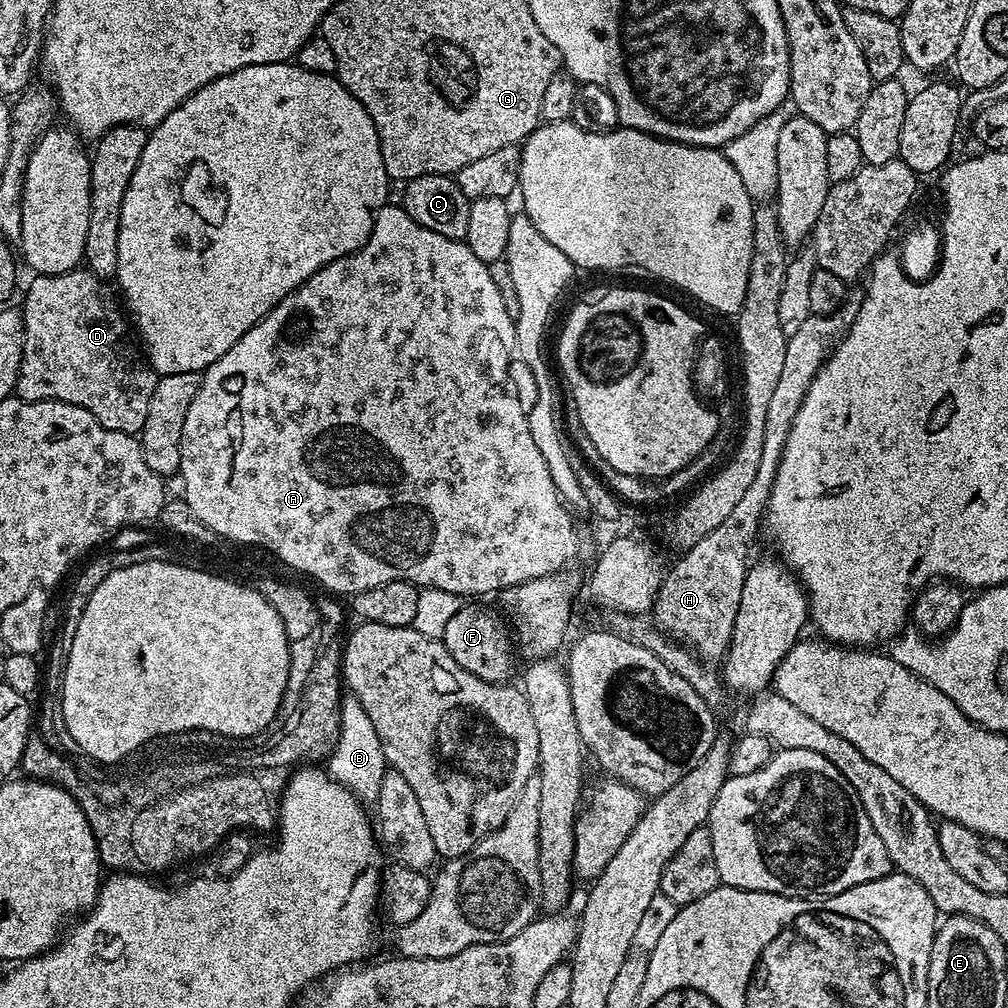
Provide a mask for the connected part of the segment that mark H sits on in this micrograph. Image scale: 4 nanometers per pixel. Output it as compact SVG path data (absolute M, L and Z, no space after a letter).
M858 284L852 287L845 293L840 307L832 314L809 315L797 333L788 337L781 377L773 397L770 398L769 413L766 414L762 460L754 480L750 482L750 490L742 494L738 506L734 506L730 518L726 518L722 526L710 530L710 534L706 534L702 542L687 549L681 555L684 557L673 568L671 565L665 571L664 581L660 583L656 600L652 603L651 623L677 644L687 646L705 662L723 661L724 654L728 651L728 643L732 641L734 618L738 614L738 602L742 602L742 586L750 567L748 551L752 548L756 530L762 526L789 426L809 388L809 383L828 359L832 349L853 325L864 301L864 288Z

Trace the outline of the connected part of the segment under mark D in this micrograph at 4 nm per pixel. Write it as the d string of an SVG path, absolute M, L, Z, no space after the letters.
M83 267L71 268L66 274L33 275L31 279L22 303L26 342L22 350L22 370L18 374L15 395L21 400L61 400L82 406L90 410L90 414L94 414L94 418L98 418L106 430L131 436L143 432L146 410L150 410L150 398L154 398L158 377L130 331L129 321L122 311L117 293L113 289L112 293L105 281Z

